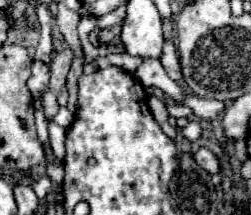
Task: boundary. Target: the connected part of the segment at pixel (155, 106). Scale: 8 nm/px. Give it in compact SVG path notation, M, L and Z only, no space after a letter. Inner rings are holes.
M151 96L151 98L147 100L147 106L149 106L149 110L151 110L155 122L161 126L161 130L163 130L167 136L175 138L175 128L169 126L169 114L167 114L167 108L165 108L163 100L159 100L157 96Z

